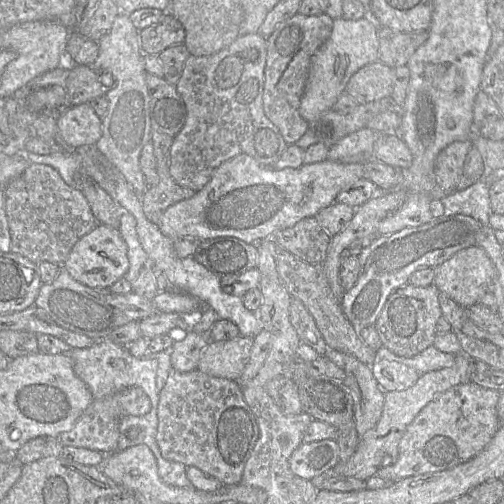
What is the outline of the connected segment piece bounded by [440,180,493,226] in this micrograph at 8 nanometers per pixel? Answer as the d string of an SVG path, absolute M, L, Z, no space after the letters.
M478 180L464 190L455 190L440 199L444 205L443 216L465 214L478 220L482 225L489 226L491 215L490 184Z

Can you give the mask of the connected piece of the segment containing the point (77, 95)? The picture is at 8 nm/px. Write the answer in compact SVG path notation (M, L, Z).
M71 65L67 79L71 105L90 103L112 89L112 85L109 87L102 83L98 73L93 66Z

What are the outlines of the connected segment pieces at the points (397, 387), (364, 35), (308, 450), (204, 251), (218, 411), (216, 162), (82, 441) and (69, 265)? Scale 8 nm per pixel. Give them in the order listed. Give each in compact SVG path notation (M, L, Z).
M376 359L371 369L384 392L405 390L413 386L421 375L410 366L387 359Z
M369 16L359 20L334 20L330 37L311 58L308 79L300 101L299 113L309 124L324 112L334 108L353 74L363 66L378 61L378 29L379 26Z
M333 439L302 442L290 456L289 464L296 477L311 480L326 472L334 474L339 461L339 445Z
M235 237L204 240L193 257L220 279L236 278L258 265L257 245Z
M198 368L190 372L171 369L164 387L159 391L156 442L161 456L186 467L197 467L215 477L223 486L241 482L243 470L259 437L256 418L244 400L238 381L210 376Z
M260 33L239 36L229 46L215 54L208 56L190 54L187 58L176 85L187 108L187 120L170 149L170 174L180 186L195 192L200 191L222 163L240 154L252 156L263 166L272 166L286 151L288 143L263 109L266 60L267 39Z
M129 387L115 394L95 400L78 418L73 428L59 435L63 446L86 448L104 455L117 452L120 436L119 423L125 416L143 416L151 409L151 402L146 393L139 387Z
M98 224L76 242L62 268L67 270L72 278L88 287L110 288L116 281L125 277L129 268L127 244L120 230Z

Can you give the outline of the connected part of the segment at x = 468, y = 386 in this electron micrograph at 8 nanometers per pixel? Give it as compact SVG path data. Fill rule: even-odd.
M472 381L455 385L439 394L407 427L398 445L396 463L379 469L375 475L395 482L410 476L442 471L470 460L489 444L501 426L497 415L499 395L499 391L485 388Z

